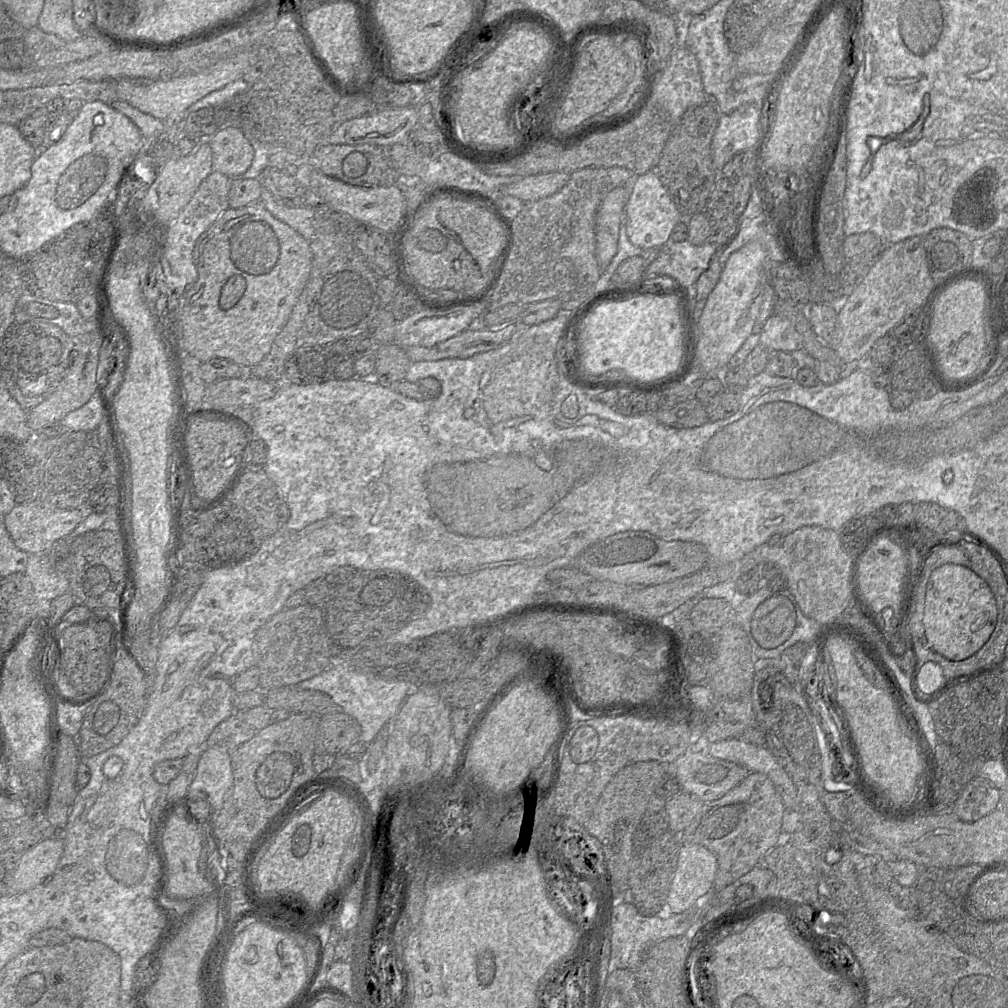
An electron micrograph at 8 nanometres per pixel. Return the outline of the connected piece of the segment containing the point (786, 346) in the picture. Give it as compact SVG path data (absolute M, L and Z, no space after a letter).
M774 313L765 322L760 332L760 344L769 350L793 352L801 347L801 337L785 317Z

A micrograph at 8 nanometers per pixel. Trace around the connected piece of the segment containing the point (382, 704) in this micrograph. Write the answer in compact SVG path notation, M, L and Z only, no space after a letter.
M334 657L331 666L318 675L297 684L300 688L327 694L348 715L360 725L360 740L368 745L384 724L397 715L404 700L410 694L410 680L388 680L386 675L371 672L371 666L359 657Z

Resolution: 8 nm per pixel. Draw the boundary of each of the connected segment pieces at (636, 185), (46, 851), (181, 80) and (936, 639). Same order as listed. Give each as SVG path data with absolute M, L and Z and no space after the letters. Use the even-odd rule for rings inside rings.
M656 170L635 176L632 181L632 193L626 204L626 233L635 246L643 250L666 247L670 242L673 228L680 220L682 220L682 215Z
M51 837L21 853L7 895L21 894L44 883L55 871L63 850L62 837Z
M256 49L245 50L218 61L201 73L188 74L170 80L121 78L116 81L117 100L124 101L142 113L151 115L156 119L164 120L173 114L185 111L211 92L222 89L227 84L241 78L243 73L254 64L255 57Z
M948 563L932 571L925 590L923 626L933 651L950 661L965 660L989 640L996 621L995 598L987 583L971 569Z

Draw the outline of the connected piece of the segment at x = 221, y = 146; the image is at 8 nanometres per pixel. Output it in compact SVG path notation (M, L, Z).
M222 127L208 140L212 150L213 171L238 178L254 158L254 148L236 127Z

